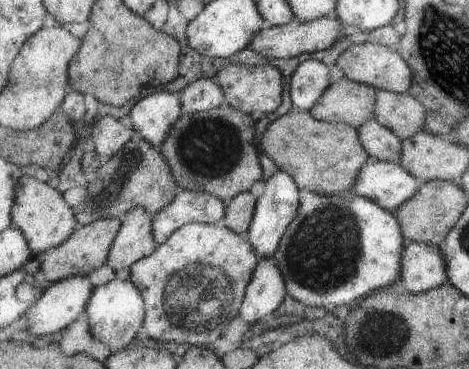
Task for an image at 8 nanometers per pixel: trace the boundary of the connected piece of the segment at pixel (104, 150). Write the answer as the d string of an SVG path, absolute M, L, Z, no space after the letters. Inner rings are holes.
M102 116L93 124L90 138L95 145L94 151L98 152L103 160L107 160L132 139L136 139L137 135L133 127L126 127L118 118Z

